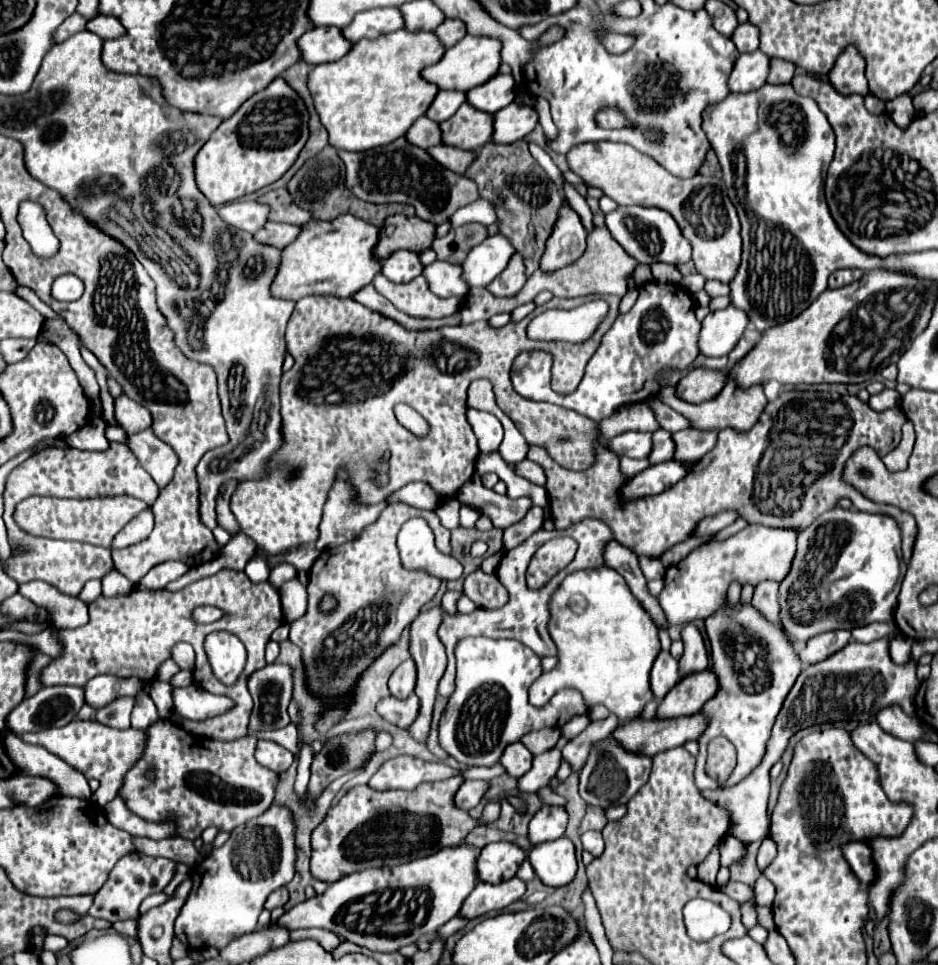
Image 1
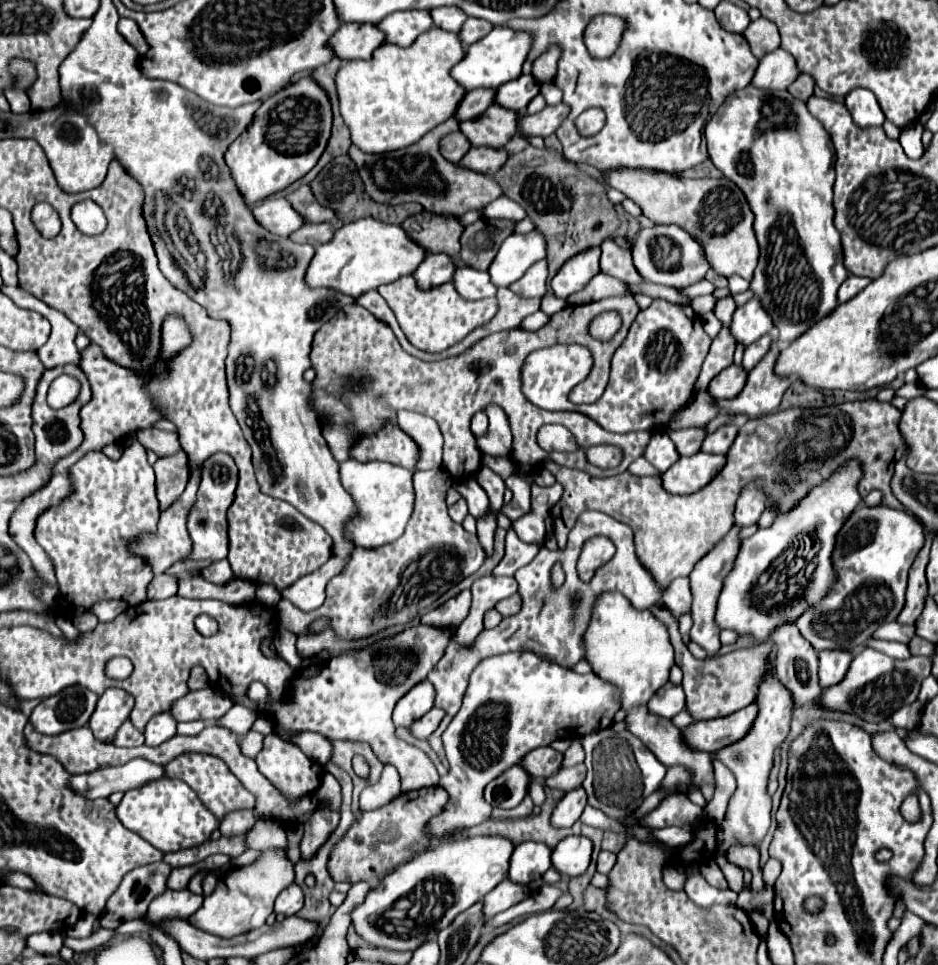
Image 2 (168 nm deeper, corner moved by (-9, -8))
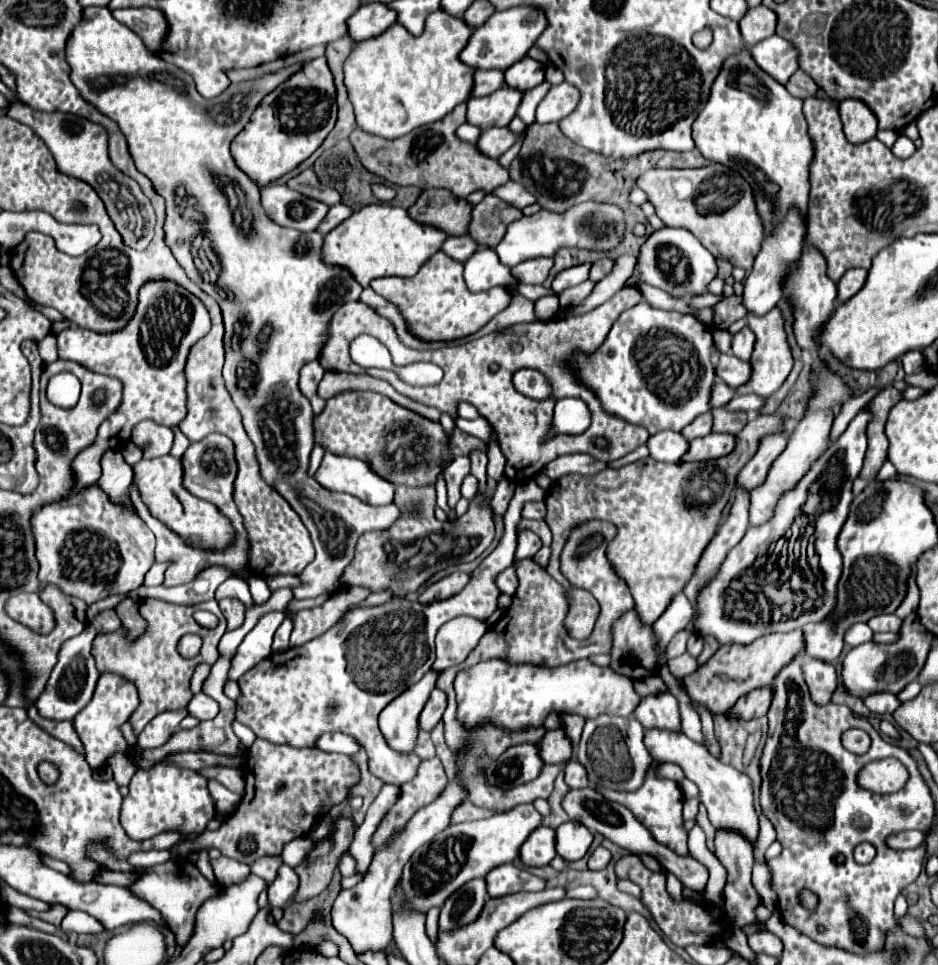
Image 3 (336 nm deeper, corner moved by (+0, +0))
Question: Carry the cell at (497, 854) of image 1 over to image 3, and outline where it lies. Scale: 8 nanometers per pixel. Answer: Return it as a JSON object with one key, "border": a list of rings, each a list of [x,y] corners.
{"border":[[[538,827],[522,845],[520,859],[528,867],[544,867],[556,857],[556,831],[550,827]]]}

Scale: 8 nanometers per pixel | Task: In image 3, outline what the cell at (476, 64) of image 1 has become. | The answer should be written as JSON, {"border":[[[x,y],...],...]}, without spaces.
{"border":[[[518,5],[510,7],[506,11],[496,11],[486,25],[474,29],[468,45],[460,53],[460,59],[474,67],[474,69],[502,69],[506,71],[510,65],[516,61],[524,59],[528,49],[536,43],[536,39],[542,35],[546,29],[546,15],[542,9],[532,7],[532,5]]]}

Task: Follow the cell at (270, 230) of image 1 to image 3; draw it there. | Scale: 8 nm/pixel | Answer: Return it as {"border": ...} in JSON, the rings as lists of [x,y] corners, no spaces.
{"border":[[[344,203],[334,205],[334,207],[330,209],[330,213],[326,215],[326,221],[322,221],[322,227],[318,227],[318,231],[320,231],[322,235],[330,233],[330,231],[332,231],[334,227],[338,227],[344,219],[348,219],[352,213],[354,213],[354,209],[348,207],[348,205],[344,205]]]}

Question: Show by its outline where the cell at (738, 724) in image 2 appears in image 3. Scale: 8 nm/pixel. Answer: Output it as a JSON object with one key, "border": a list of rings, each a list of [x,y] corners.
{"border":[[[760,687],[754,689],[750,693],[746,693],[744,697],[740,697],[740,701],[730,709],[730,715],[734,719],[742,717],[742,719],[756,719],[768,713],[772,703],[772,687]]]}

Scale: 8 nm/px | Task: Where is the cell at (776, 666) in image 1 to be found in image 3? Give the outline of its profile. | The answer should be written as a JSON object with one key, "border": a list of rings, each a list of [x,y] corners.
{"border":[[[716,833],[714,845],[716,845],[718,861],[728,871],[728,879],[726,879],[726,887],[724,887],[724,907],[728,911],[728,917],[730,917],[732,925],[736,925],[736,927],[754,925],[758,921],[756,919],[756,907],[760,905],[760,897],[758,897],[758,893],[750,881],[752,863],[754,863],[752,845],[746,845],[746,841],[742,841],[742,837],[738,837],[736,833]]]}

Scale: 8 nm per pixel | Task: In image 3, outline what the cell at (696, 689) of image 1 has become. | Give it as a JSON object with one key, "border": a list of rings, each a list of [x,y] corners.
{"border":[[[794,629],[790,633],[764,635],[750,645],[722,645],[704,667],[700,667],[696,673],[692,673],[684,679],[684,687],[692,699],[706,705],[712,713],[724,713],[742,695],[750,693],[750,689],[758,689],[758,685],[770,685],[772,679],[802,649],[804,649],[802,629]]]}

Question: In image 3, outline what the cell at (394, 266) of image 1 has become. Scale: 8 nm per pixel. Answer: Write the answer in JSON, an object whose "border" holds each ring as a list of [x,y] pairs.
{"border":[[[470,235],[448,237],[446,243],[442,245],[442,251],[448,253],[450,257],[456,257],[456,261],[466,261],[476,253],[476,249],[478,249],[478,243]]]}

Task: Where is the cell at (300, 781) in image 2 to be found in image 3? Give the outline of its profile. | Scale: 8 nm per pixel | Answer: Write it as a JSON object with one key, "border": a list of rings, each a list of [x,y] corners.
{"border":[[[256,739],[248,749],[246,769],[246,793],[236,811],[222,821],[218,831],[204,831],[194,845],[182,841],[182,845],[170,849],[172,857],[188,857],[190,851],[216,847],[224,857],[252,865],[260,857],[280,855],[286,843],[308,835],[322,811],[342,803],[350,787],[360,781],[360,769],[350,755],[324,753],[316,747],[290,749],[262,739]]]}

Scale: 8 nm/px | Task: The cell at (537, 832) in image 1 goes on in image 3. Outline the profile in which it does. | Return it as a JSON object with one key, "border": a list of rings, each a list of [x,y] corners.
{"border":[[[570,759],[570,765],[566,765],[566,783],[570,789],[588,787],[588,775],[586,769],[578,763],[578,759]]]}

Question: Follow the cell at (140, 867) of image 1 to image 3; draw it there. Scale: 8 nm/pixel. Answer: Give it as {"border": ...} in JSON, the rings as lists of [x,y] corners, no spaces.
{"border":[[[136,851],[128,857],[130,865],[136,867],[150,867],[150,865],[158,865],[158,863],[166,863],[170,859],[170,851]]]}

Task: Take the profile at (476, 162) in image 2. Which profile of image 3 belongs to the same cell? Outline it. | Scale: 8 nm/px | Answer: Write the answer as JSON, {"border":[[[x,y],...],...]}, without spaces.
{"border":[[[492,127],[482,133],[478,147],[482,153],[486,153],[492,159],[498,159],[506,149],[510,149],[518,141],[518,135],[514,135],[508,127]]]}

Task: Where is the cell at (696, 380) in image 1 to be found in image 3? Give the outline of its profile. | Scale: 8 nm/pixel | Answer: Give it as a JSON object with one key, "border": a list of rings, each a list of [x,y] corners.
{"border":[[[720,355],[716,373],[720,379],[724,379],[730,387],[738,389],[740,385],[746,385],[752,377],[752,365],[746,361],[740,361],[734,355]]]}

